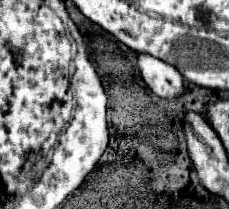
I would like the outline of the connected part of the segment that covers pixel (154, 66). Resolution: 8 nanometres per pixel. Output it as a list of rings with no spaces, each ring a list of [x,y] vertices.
[[[138,53],[136,61],[138,61],[140,77],[150,87],[150,91],[156,93],[158,97],[172,99],[184,93],[184,81],[176,67],[146,53]]]

